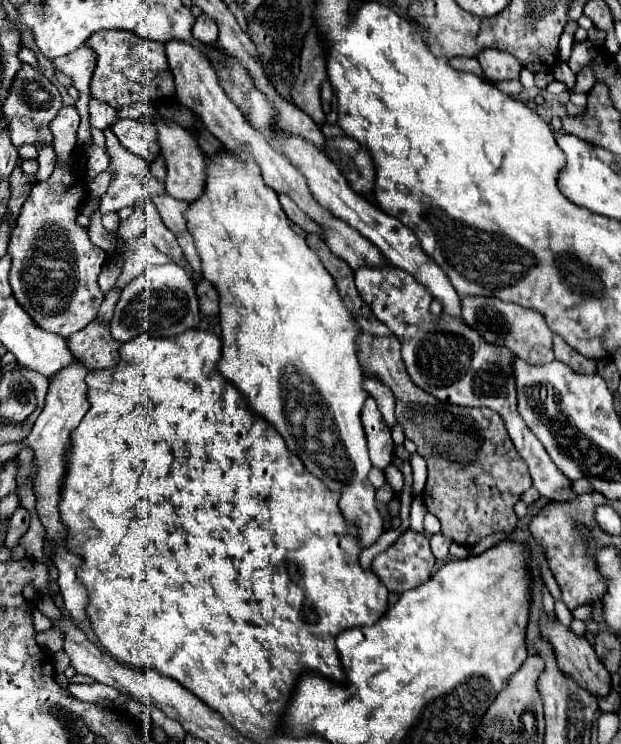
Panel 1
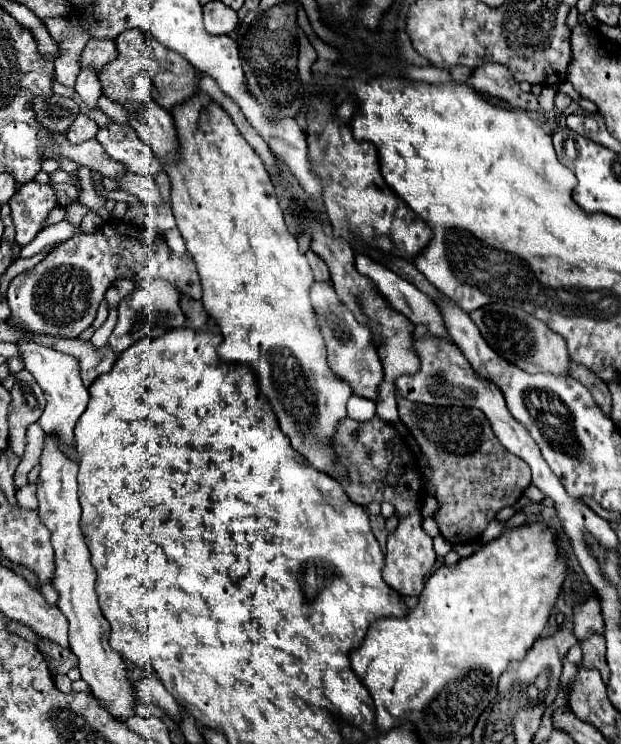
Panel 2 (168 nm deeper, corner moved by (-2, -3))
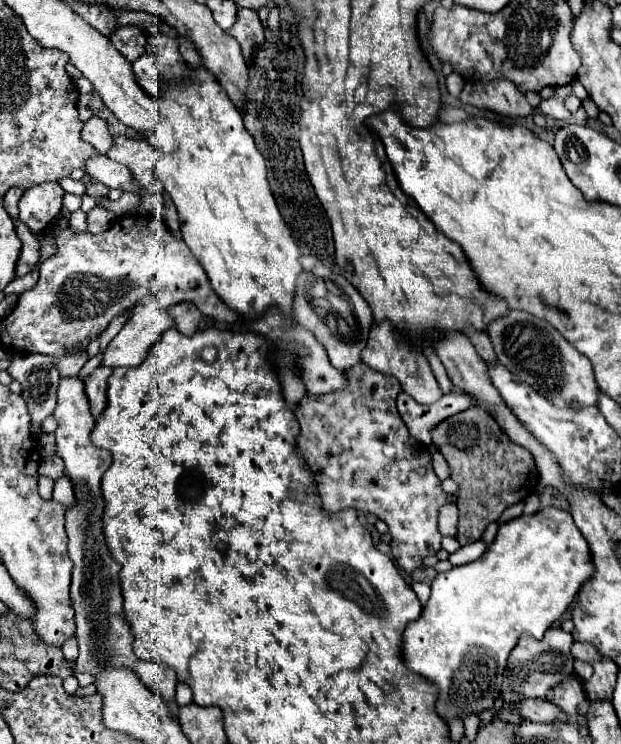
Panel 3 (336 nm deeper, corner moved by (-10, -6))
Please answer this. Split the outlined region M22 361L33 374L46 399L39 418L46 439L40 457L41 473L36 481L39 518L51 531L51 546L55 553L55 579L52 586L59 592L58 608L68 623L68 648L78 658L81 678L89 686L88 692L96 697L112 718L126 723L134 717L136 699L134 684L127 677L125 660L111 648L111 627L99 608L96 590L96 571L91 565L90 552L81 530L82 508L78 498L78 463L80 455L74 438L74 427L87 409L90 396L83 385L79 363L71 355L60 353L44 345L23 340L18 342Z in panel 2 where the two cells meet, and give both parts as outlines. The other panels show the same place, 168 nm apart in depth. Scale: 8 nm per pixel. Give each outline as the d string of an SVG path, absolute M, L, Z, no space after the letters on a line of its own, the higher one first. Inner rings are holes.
M27 340L18 342L17 346L20 348L25 368L33 374L46 399L46 406L39 418L40 427L43 428L46 436L57 439L61 451L67 458L71 458L77 464L80 463L80 455L74 438L74 427L79 417L87 409L90 396L88 388L83 385L81 380L79 363L71 355Z
M46 436L40 457L41 473L36 481L39 518L51 531L51 546L55 553L55 579L52 586L59 592L58 608L68 623L68 648L78 658L81 678L89 686L88 692L96 697L112 718L126 723L134 717L136 699L134 684L127 677L125 660L111 648L111 627L99 608L96 590L96 571L91 565L90 552L81 530L82 508L78 498L79 465L67 458L55 437Z

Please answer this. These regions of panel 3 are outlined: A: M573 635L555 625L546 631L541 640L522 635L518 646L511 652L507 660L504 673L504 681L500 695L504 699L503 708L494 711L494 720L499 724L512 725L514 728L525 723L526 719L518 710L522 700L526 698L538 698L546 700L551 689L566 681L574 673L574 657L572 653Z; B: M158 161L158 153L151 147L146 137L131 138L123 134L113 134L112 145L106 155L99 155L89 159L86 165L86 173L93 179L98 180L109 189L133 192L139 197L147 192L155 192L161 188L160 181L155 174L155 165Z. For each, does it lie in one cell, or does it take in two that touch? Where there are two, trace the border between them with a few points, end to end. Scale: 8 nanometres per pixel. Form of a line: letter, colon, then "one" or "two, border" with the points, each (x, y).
A: one
B: two, border (106, 154), (112, 160), (122, 163), (133, 179), (145, 189)

